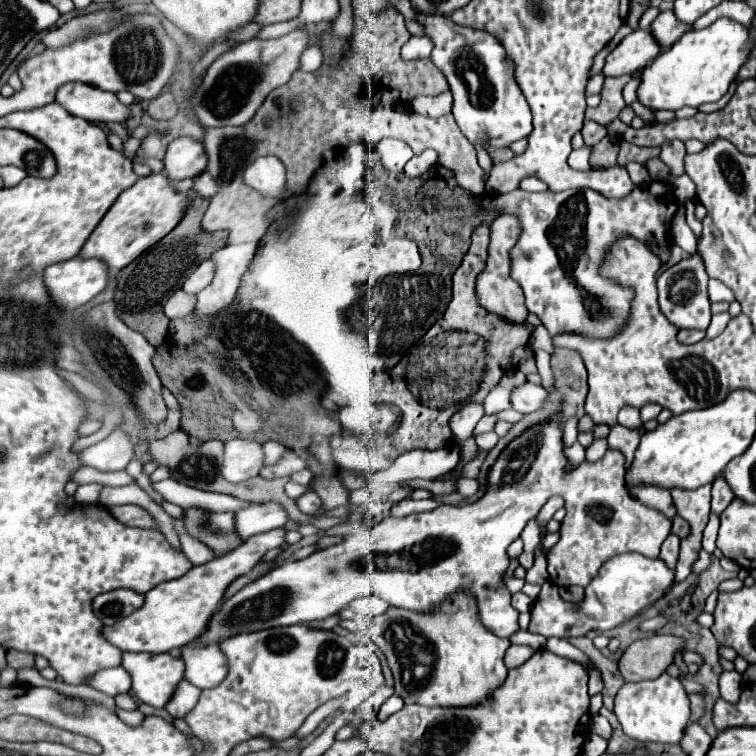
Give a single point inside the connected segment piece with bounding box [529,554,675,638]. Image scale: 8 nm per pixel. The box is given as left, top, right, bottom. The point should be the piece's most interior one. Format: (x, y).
(626, 584)

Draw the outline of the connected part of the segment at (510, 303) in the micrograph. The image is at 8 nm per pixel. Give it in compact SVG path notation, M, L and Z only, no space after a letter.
M497 216L491 224L491 244L489 244L489 256L487 256L487 266L485 270L477 276L477 286L475 294L479 300L479 306L487 308L487 312L497 314L505 320L513 322L525 322L527 318L527 308L523 302L523 290L521 286L509 276L509 250L517 242L519 236L519 220L515 216Z

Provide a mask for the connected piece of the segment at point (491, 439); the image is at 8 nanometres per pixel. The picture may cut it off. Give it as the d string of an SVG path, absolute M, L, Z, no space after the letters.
M485 432L485 434L479 434L479 436L475 438L479 450L489 450L489 448L493 448L493 446L497 444L497 440L499 440L499 436L497 436L495 432Z

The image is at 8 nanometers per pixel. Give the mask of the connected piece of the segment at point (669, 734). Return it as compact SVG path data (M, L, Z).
M665 672L657 680L647 680L647 682L641 682L641 684L625 684L615 696L615 714L617 714L619 722L621 722L623 732L629 738L647 740L647 742L673 742L673 744L677 744L681 740L681 736L683 736L685 726L689 724L689 714L691 714L689 696L687 696L683 684L677 678L671 678Z

